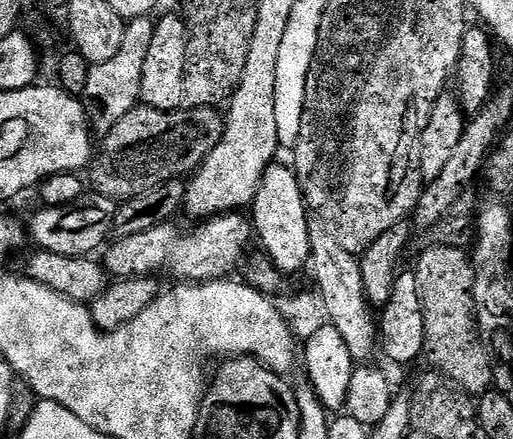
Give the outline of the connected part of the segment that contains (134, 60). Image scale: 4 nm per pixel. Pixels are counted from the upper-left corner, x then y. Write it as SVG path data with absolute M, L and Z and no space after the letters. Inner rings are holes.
M142 16L136 20L128 20L123 25L121 50L117 50L109 62L90 65L88 81L81 93L83 109L87 115L88 125L96 137L102 138L129 114L140 103L141 70L145 67L145 58L149 54L149 45L153 38L155 20L151 16Z

